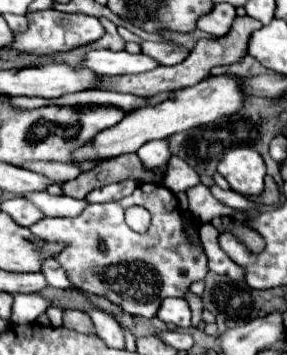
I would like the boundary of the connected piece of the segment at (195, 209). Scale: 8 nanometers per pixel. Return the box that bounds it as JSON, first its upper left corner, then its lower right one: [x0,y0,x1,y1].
[187,183,235,223]

